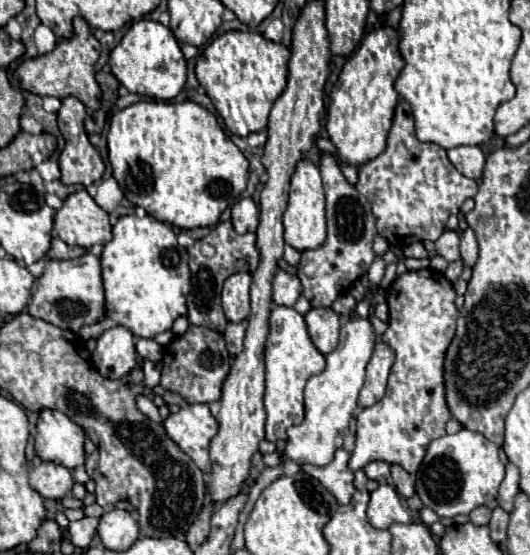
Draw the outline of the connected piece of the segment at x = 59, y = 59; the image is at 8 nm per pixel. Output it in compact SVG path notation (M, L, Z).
M74 18L74 36L68 40L60 40L58 46L44 56L36 56L32 60L26 60L18 66L16 74L20 78L20 86L26 92L38 94L38 96L54 96L54 98L78 98L86 108L98 110L100 108L100 86L94 78L94 64L100 56L100 42L90 32L90 26L84 18Z

